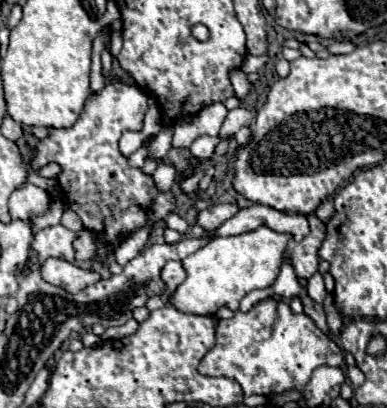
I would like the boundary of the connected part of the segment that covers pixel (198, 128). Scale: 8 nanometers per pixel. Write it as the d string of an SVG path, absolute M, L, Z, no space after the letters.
M214 102L208 104L204 108L200 108L198 112L180 118L174 122L174 140L172 146L176 148L190 148L190 144L198 138L198 136L218 136L218 130L226 118L228 110L222 102Z

